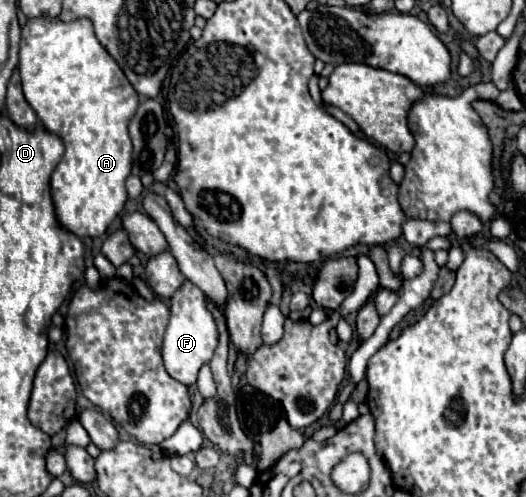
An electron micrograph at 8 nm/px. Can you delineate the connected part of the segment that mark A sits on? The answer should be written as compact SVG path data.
M50 16L28 18L22 28L18 68L24 96L38 114L38 120L46 130L58 134L66 146L60 164L52 172L52 198L60 224L80 238L104 234L108 224L124 212L124 202L128 198L124 186L132 160L128 124L138 108L138 92L132 88L108 50L96 40L92 22L88 18L78 18L74 22L62 22L60 18Z

